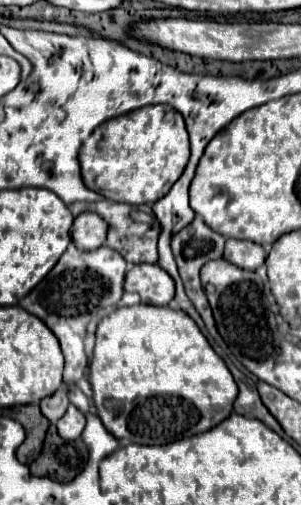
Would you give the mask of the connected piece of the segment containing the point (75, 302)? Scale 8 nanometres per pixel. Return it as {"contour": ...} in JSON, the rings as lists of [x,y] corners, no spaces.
{"contour":[[[71,243],[65,255],[61,255],[57,265],[53,267],[53,271],[49,271],[49,275],[27,297],[19,301],[25,311],[37,315],[59,339],[65,355],[65,391],[69,391],[69,387],[85,375],[87,355],[83,343],[87,337],[87,325],[97,313],[105,313],[117,307],[123,295],[125,273],[125,259],[121,259],[121,255],[117,255],[117,251],[113,251],[111,247],[103,245],[95,251],[81,251]]]}

